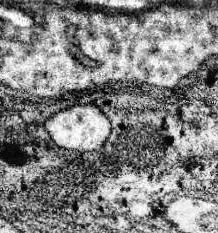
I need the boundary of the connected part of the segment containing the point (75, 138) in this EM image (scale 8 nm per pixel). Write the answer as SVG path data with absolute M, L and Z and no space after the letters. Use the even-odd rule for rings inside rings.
M94 104L60 110L44 122L44 128L56 146L76 152L98 150L110 136L110 120Z

